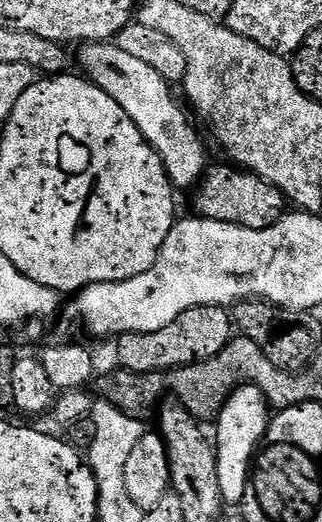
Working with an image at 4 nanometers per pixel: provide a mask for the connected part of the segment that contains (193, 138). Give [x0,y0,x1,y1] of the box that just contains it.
[79,43,209,190]

